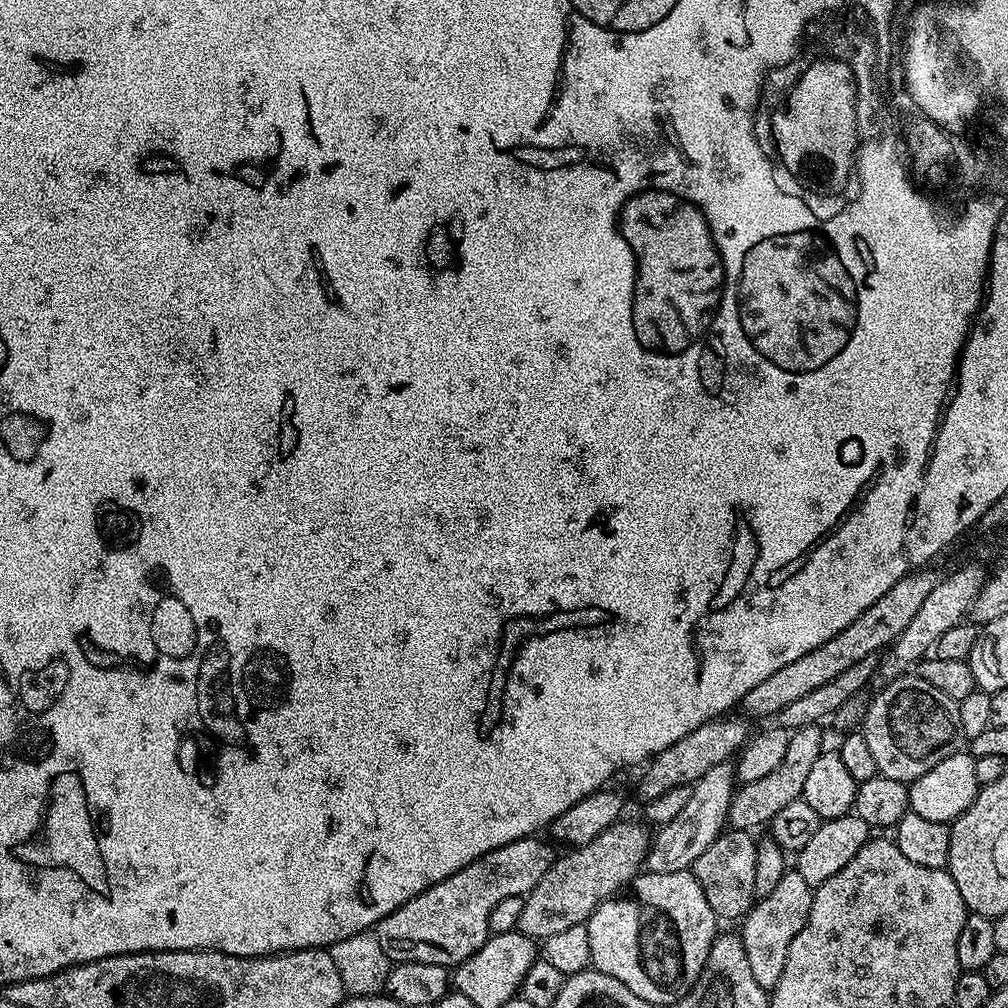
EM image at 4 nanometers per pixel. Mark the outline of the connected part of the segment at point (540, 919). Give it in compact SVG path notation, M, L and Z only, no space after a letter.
M626 820L616 821L590 843L571 849L569 855L559 855L525 896L517 931L543 940L567 927L587 923L602 901L623 891L639 875L650 843L647 827L642 826Z

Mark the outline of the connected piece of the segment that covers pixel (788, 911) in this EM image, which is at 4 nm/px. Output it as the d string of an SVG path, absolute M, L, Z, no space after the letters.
M786 870L778 886L774 886L770 894L759 897L739 925L741 928L738 929L738 935L746 950L746 962L750 962L750 974L754 974L754 982L758 982L758 986L765 990L775 988L778 978L782 978L782 966L786 966L786 950L790 942L794 942L794 934L798 934L798 930L806 926L806 918L810 918L813 891L803 880L802 874Z

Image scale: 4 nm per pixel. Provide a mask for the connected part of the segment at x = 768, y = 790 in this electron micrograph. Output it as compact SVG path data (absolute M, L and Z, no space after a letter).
M811 724L795 729L788 737L788 749L782 758L782 766L758 782L740 784L735 794L732 795L730 810L728 811L728 824L738 832L752 832L763 826L771 825L774 814L779 814L784 807L790 806L790 802L801 799L804 795L806 778L813 768L814 762L818 762L820 755L825 752L824 732L820 724Z

